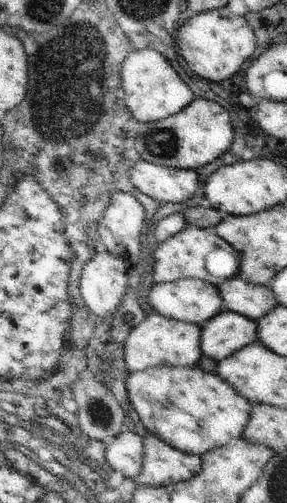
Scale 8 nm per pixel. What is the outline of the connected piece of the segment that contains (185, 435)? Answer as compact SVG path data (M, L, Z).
M163 365L131 372L127 391L136 415L150 434L172 449L199 456L242 438L254 406L218 374L204 372L199 366Z

